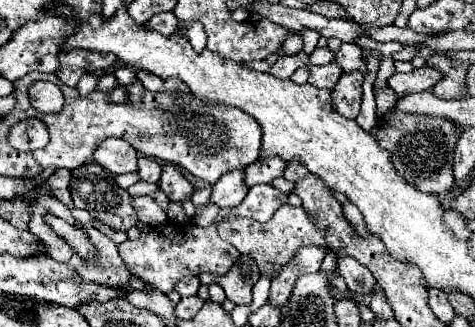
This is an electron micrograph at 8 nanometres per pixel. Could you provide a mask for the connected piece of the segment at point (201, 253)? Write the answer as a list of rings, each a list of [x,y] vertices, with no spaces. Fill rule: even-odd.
[[[221,211],[215,223],[207,229],[197,227],[193,223],[165,223],[157,227],[149,227],[147,233],[141,233],[137,241],[125,241],[119,245],[119,253],[123,261],[127,261],[127,267],[139,275],[141,281],[157,287],[163,293],[171,293],[181,277],[197,277],[201,273],[211,275],[227,275],[231,267],[239,261],[241,253],[233,249],[233,245],[227,245],[221,241],[217,233],[217,223],[227,215],[229,211]]]

